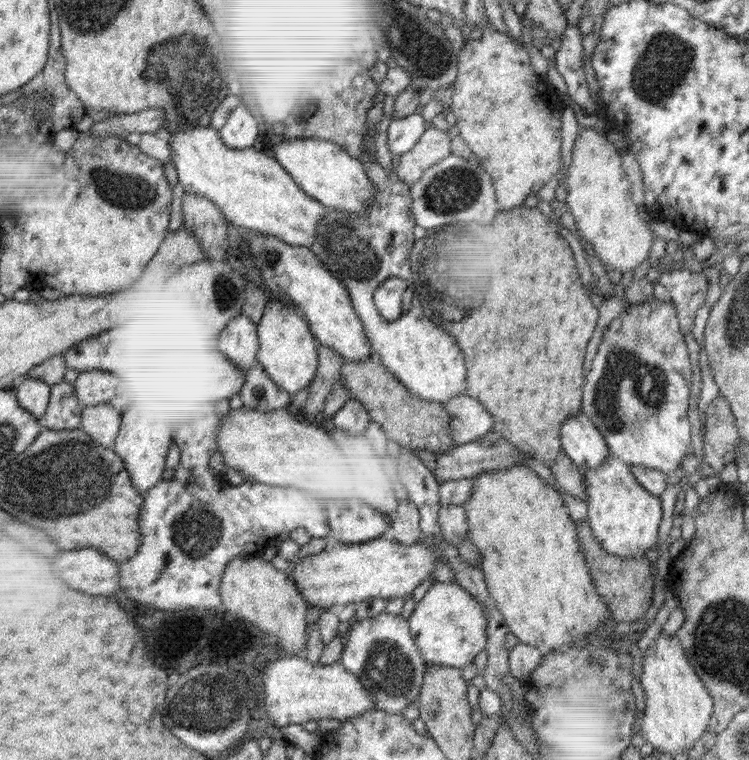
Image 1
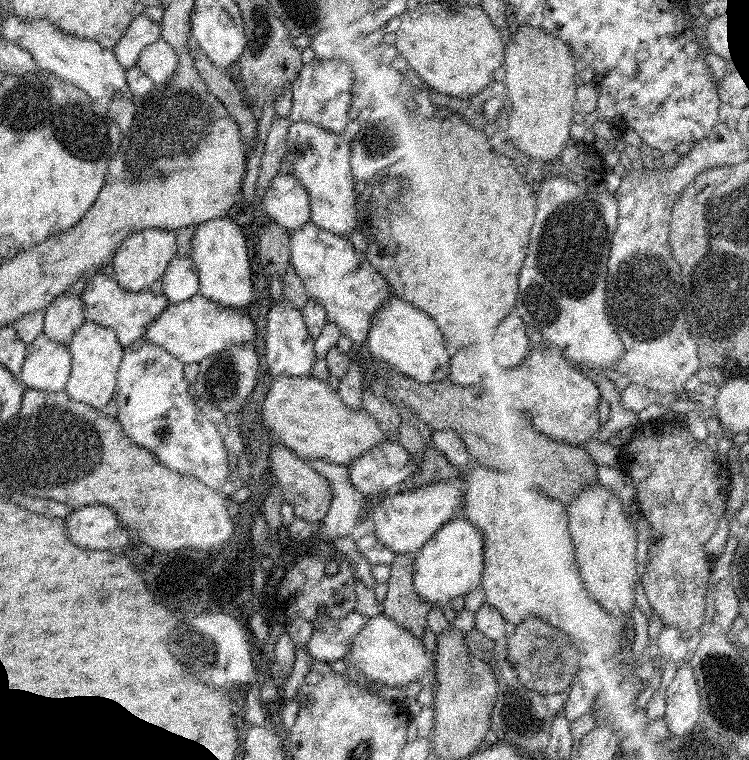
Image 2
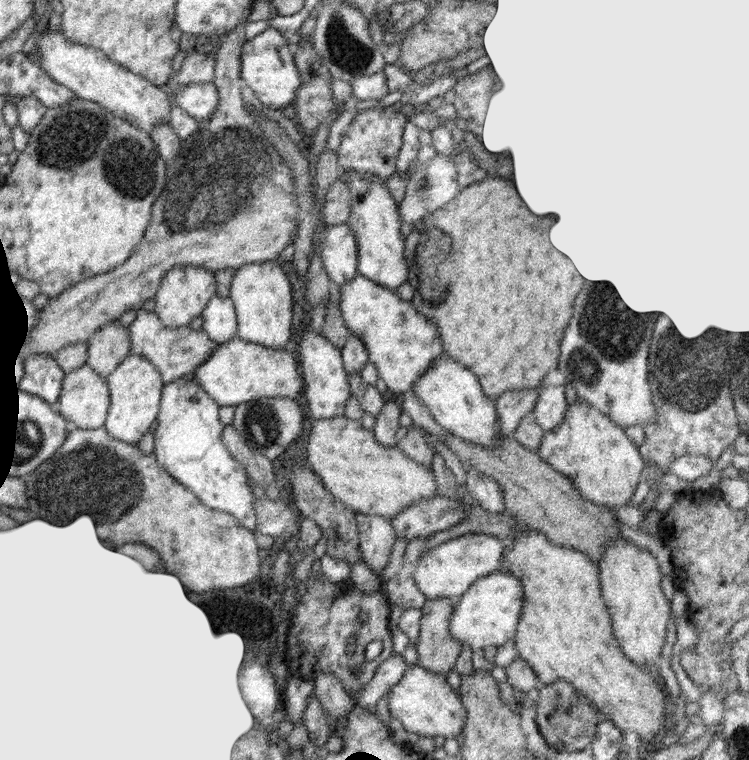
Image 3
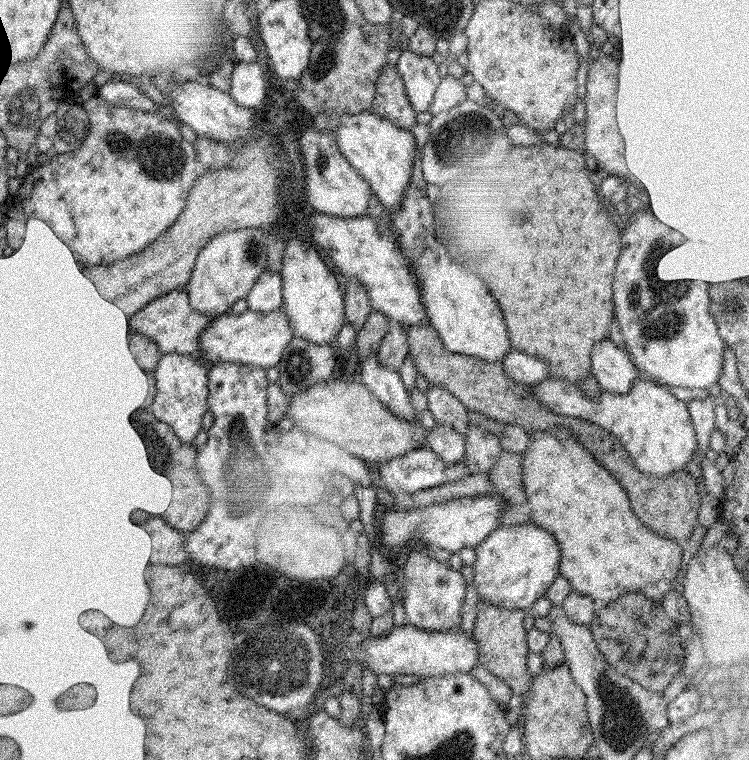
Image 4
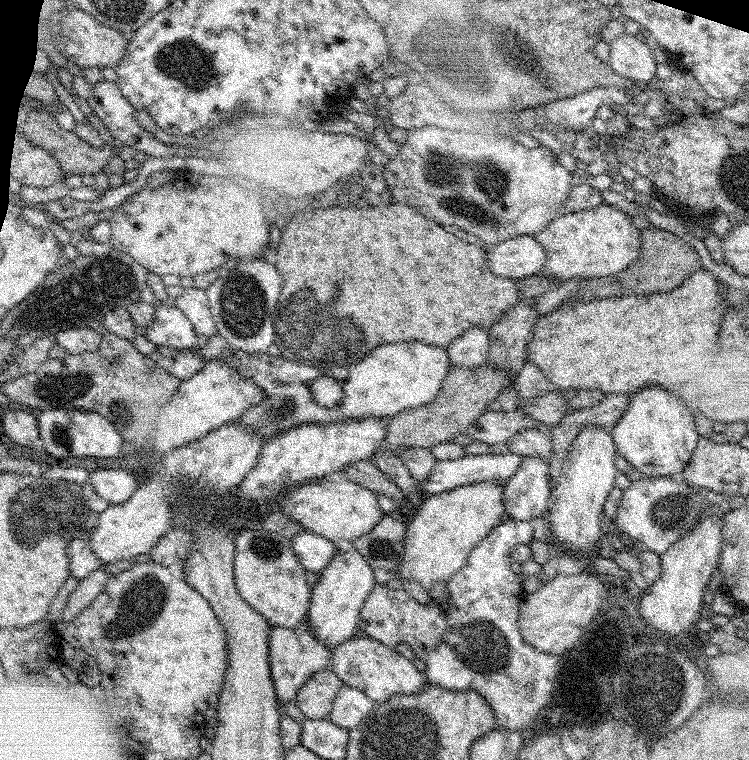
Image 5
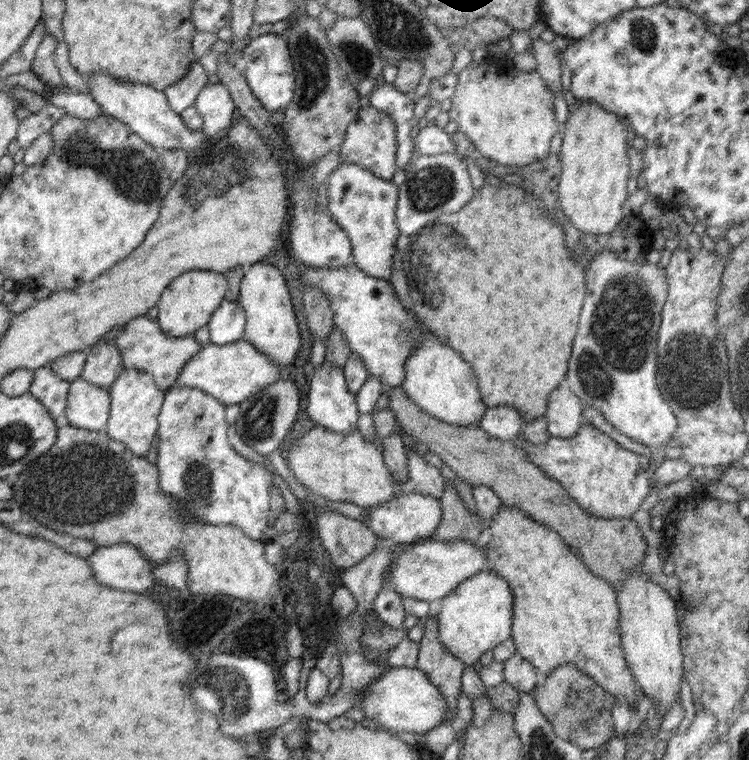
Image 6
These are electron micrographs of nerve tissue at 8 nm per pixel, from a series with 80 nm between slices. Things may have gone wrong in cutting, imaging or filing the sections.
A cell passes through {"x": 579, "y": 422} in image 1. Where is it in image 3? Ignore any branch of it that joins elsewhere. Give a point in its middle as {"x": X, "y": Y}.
{"x": 550, "y": 410}

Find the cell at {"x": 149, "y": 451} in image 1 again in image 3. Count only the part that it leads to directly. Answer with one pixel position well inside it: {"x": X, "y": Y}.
{"x": 136, "y": 387}

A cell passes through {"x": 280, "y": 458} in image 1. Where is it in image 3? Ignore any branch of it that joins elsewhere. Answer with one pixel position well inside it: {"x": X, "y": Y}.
{"x": 376, "y": 480}

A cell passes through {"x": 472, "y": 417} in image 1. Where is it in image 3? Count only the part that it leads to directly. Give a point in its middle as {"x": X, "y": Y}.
{"x": 513, "y": 406}

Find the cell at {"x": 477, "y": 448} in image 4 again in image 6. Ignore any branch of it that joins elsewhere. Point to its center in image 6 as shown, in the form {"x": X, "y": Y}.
{"x": 425, "y": 479}

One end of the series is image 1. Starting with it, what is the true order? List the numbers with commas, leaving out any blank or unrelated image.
1, 5, 4, 6, 2, 3

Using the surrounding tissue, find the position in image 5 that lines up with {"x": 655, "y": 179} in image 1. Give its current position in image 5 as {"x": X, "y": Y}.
{"x": 298, "y": 103}

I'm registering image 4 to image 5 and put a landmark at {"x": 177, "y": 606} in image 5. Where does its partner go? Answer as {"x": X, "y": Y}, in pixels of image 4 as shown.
{"x": 166, "y": 194}

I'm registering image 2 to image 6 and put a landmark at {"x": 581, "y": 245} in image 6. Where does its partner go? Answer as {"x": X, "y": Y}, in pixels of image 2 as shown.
{"x": 530, "y": 178}

